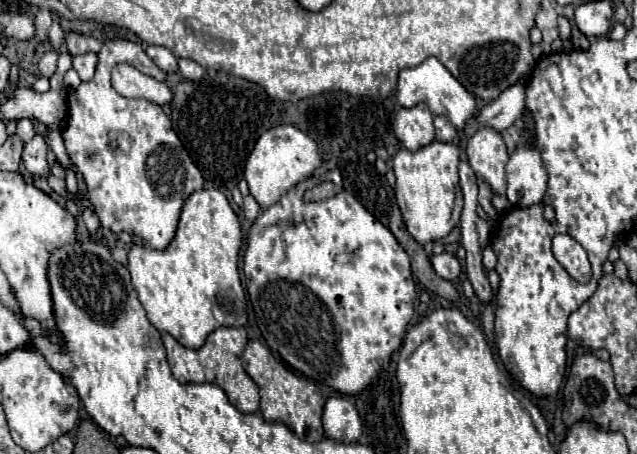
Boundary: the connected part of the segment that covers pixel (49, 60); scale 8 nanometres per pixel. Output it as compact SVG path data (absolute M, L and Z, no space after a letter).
M49 50L49 52L39 60L39 70L41 70L45 76L51 76L51 72L57 70L57 52L55 52L55 50Z

